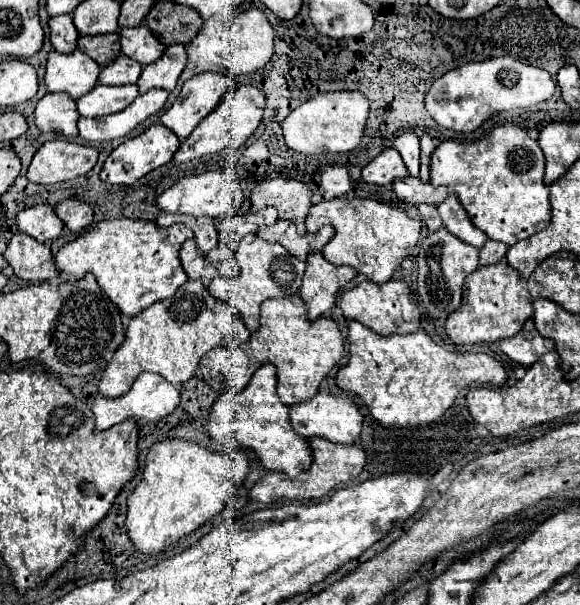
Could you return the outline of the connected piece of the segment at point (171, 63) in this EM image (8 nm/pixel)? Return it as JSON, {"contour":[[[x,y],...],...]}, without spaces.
{"contour":[[[172,44],[166,48],[162,58],[142,68],[140,80],[138,80],[138,92],[144,94],[150,88],[164,88],[174,90],[182,70],[186,66],[186,50],[182,44]]]}

